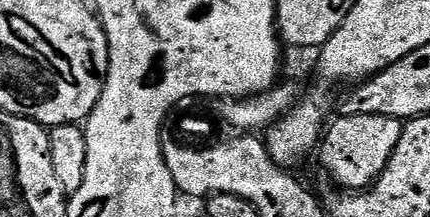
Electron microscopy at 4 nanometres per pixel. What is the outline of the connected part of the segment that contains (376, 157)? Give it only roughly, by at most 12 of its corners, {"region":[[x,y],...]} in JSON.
{"region":[[336,116],[317,157],[343,191],[385,171],[404,122]]}

